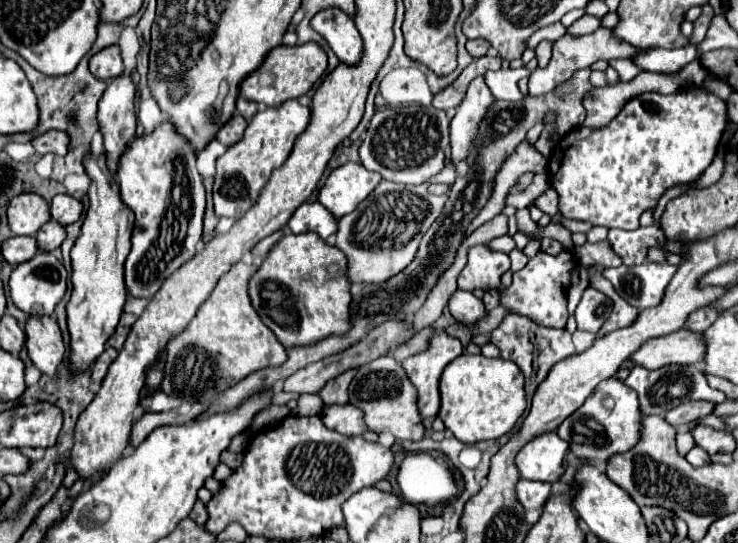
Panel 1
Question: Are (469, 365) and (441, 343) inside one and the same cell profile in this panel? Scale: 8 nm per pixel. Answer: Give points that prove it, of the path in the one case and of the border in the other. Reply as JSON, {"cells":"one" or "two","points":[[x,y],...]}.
{"cells":"two","points":[[438,415],[441,408],[440,391],[438,388],[440,376],[444,368],[465,351]]}

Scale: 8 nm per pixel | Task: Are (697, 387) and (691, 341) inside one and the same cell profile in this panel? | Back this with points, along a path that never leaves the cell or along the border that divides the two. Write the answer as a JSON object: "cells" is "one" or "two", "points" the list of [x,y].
{"cells":"two","points":[[636,366],[643,366],[646,370],[651,371],[658,370],[658,368],[663,368],[664,366],[669,366],[670,364],[693,364],[702,366]]}

